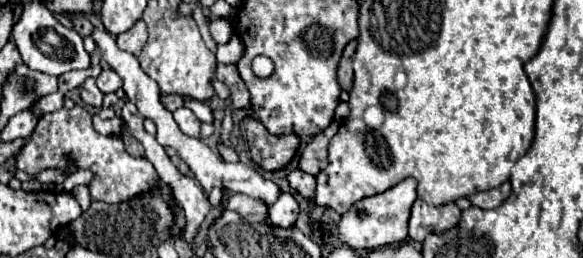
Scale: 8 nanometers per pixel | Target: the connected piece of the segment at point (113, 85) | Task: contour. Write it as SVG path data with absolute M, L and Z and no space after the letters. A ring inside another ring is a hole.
M104 69L98 77L96 77L96 83L98 83L98 89L102 93L116 93L120 87L122 87L122 79L116 71L112 69Z

